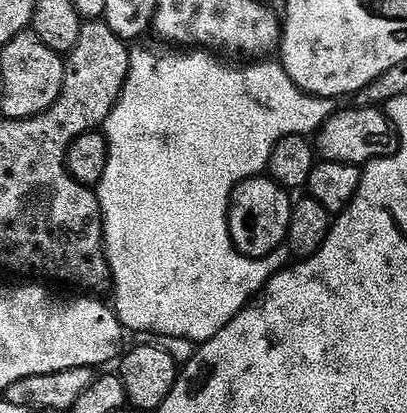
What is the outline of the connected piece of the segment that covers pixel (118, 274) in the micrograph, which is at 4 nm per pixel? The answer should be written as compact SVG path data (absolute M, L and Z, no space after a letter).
M187 50L183 56L155 56L151 52L135 52L131 56L131 69L125 72L123 92L115 109L102 126L107 137L107 165L97 185L99 211L103 217L103 246L107 253L109 280L115 283L113 307L124 329L135 332L156 332L159 336L176 336L179 340L211 342L230 325L235 315L243 311L266 288L267 283L278 272L288 267L289 256L286 251L270 252L268 256L253 258L242 256L231 240L231 231L227 225L227 212L231 209L231 194L242 180L250 180L267 172L267 163L273 154L273 146L286 136L310 137L324 127L337 111L334 99L317 96L310 91L302 92L291 81L291 76L279 64L271 62L251 62L248 68L230 68L218 55L207 50Z

